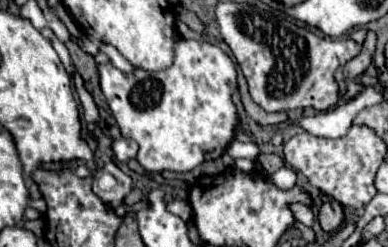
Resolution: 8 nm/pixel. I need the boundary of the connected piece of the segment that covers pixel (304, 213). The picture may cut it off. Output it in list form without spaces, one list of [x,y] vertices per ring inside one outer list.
[[[297,204],[297,206],[293,206],[293,212],[295,212],[295,218],[301,222],[301,224],[305,224],[305,226],[313,226],[313,220],[315,220],[315,216],[313,216],[313,212],[307,208],[307,206],[301,206],[301,204]]]

